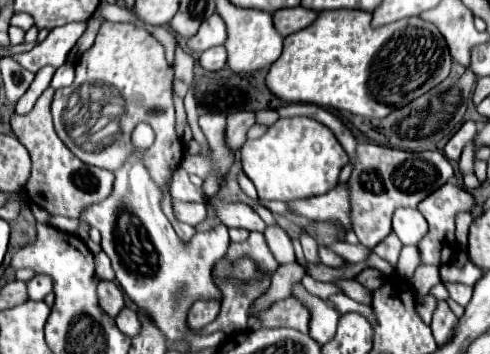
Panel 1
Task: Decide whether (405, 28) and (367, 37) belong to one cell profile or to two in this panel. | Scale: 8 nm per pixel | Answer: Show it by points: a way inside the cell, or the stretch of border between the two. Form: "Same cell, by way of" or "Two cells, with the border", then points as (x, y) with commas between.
Same cell, by way of (386, 34)

